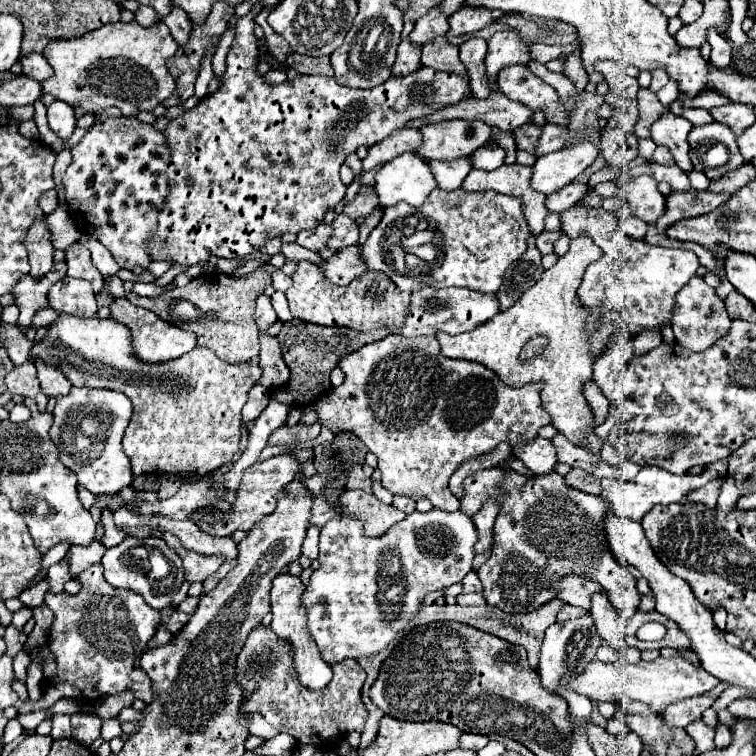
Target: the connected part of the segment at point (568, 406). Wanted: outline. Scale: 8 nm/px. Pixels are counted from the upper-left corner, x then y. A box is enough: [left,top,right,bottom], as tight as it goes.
[436,236,602,444]

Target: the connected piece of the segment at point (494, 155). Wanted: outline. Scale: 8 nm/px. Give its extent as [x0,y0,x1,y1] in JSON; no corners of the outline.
[468,144,506,170]

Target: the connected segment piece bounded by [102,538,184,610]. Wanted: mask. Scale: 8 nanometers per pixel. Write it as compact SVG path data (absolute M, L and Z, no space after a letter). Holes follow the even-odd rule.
M124 538L124 542L120 542L118 546L106 550L106 554L104 554L104 558L102 558L102 566L104 566L104 578L106 578L108 584L112 584L114 588L128 588L128 590L134 590L134 592L142 594L144 600L146 600L152 608L156 608L156 610L162 610L162 608L170 606L172 594L174 594L174 592L182 586L182 582L184 582L184 574L182 574L184 568L180 568L180 558L178 558L178 556L164 544L164 540L160 540L160 538L146 538L146 540ZM150 550L160 550L160 552L164 554L164 558L172 564L172 568L174 568L174 572L172 572L172 576L174 576L172 586L160 588L160 584L156 584L156 582L148 576L148 570L150 570L148 552L150 552Z

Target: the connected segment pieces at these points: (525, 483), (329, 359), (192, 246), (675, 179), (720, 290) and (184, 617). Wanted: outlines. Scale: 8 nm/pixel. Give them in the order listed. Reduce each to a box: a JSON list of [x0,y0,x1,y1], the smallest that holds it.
[[460,468,638,614],[272,320,390,406],[146,12,470,266],[648,161,692,191],[714,256,734,300],[168,610,190,634]]

